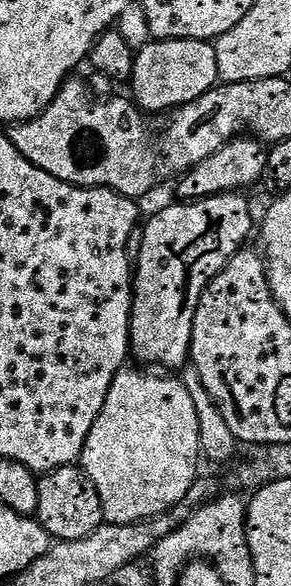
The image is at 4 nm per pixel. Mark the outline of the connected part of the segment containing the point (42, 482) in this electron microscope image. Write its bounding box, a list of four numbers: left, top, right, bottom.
[35,465,106,541]

